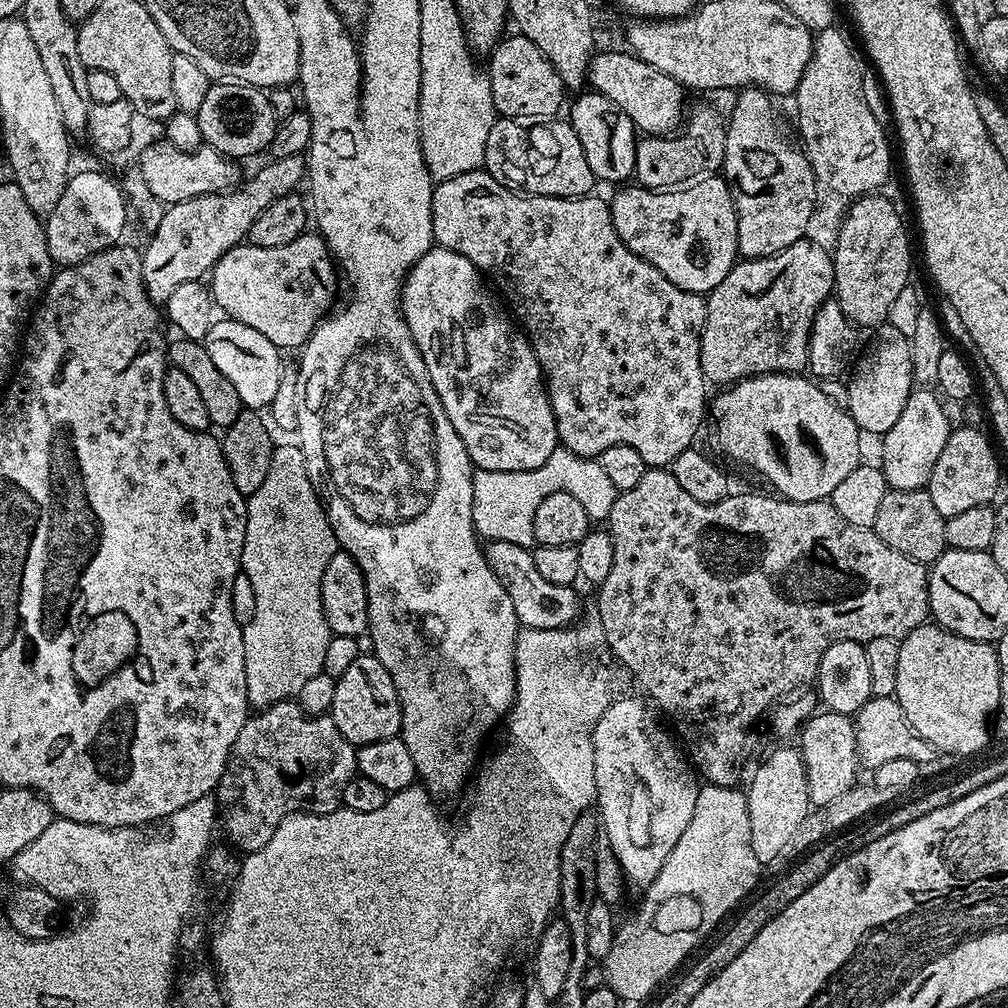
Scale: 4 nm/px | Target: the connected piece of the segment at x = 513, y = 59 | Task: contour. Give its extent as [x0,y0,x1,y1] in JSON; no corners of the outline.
[486,34,566,122]

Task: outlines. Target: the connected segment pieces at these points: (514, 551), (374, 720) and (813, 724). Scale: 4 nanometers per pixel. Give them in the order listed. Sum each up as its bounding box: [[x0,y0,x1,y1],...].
[[484,540,582,630],[330,654,400,746],[798,710,862,809]]

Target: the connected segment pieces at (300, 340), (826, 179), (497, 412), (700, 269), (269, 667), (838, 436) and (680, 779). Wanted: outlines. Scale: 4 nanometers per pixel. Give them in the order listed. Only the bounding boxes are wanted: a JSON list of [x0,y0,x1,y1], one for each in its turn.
[[210,234,338,350],[794,28,892,198],[402,246,558,472],[610,175,738,294],[240,446,338,710],[710,372,862,502],[592,696,700,890]]

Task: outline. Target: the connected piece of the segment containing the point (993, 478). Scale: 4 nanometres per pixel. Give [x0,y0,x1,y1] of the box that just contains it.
[926,427,1000,518]

